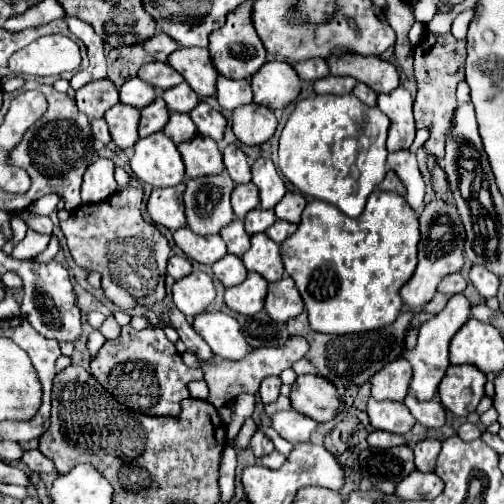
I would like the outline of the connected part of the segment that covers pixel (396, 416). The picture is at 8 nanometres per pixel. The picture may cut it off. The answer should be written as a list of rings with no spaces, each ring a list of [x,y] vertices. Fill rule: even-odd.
[[[374,398],[368,400],[368,416],[376,430],[392,432],[392,434],[408,434],[412,426],[416,424],[410,410],[404,406],[404,402],[378,402]]]

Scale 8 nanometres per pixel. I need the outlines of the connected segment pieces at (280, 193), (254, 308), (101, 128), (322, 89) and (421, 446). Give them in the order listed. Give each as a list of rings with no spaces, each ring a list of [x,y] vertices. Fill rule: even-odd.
[[[258,158],[252,164],[252,182],[260,190],[262,208],[274,208],[286,194],[284,180],[278,174],[278,170],[270,158]]]
[[[248,272],[242,284],[226,288],[224,300],[230,310],[244,314],[244,316],[254,316],[264,308],[266,290],[268,290],[268,282],[260,274]]]
[[[104,118],[92,122],[92,134],[94,134],[94,138],[100,140],[102,144],[108,144],[108,142],[112,140],[112,138],[110,138],[110,132],[108,132],[108,124],[106,124]]]
[[[326,76],[314,82],[316,94],[350,94],[354,88],[354,78],[342,78],[342,76]]]
[[[424,438],[414,444],[414,456],[416,456],[416,468],[422,472],[434,472],[436,456],[440,452],[440,440],[438,438]]]

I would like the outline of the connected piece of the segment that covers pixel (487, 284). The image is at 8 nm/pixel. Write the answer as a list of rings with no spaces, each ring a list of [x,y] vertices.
[[[472,266],[470,270],[470,280],[476,286],[476,290],[484,296],[484,298],[492,298],[498,292],[500,286],[500,278],[496,278],[496,274],[488,272],[484,266]]]

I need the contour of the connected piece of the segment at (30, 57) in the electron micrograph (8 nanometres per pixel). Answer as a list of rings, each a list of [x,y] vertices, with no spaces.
[[[68,36],[38,38],[10,58],[10,70],[32,76],[60,76],[80,66],[80,48]]]

